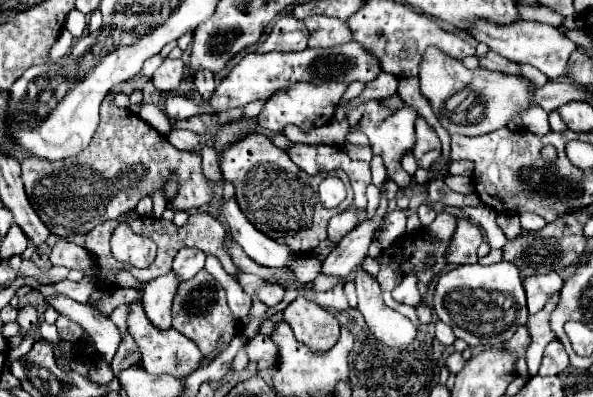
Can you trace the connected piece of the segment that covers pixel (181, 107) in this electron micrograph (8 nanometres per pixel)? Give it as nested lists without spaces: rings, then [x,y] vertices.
[[[172,95],[166,99],[166,111],[168,111],[168,117],[172,119],[188,119],[192,115],[200,115],[202,107],[188,97]]]

